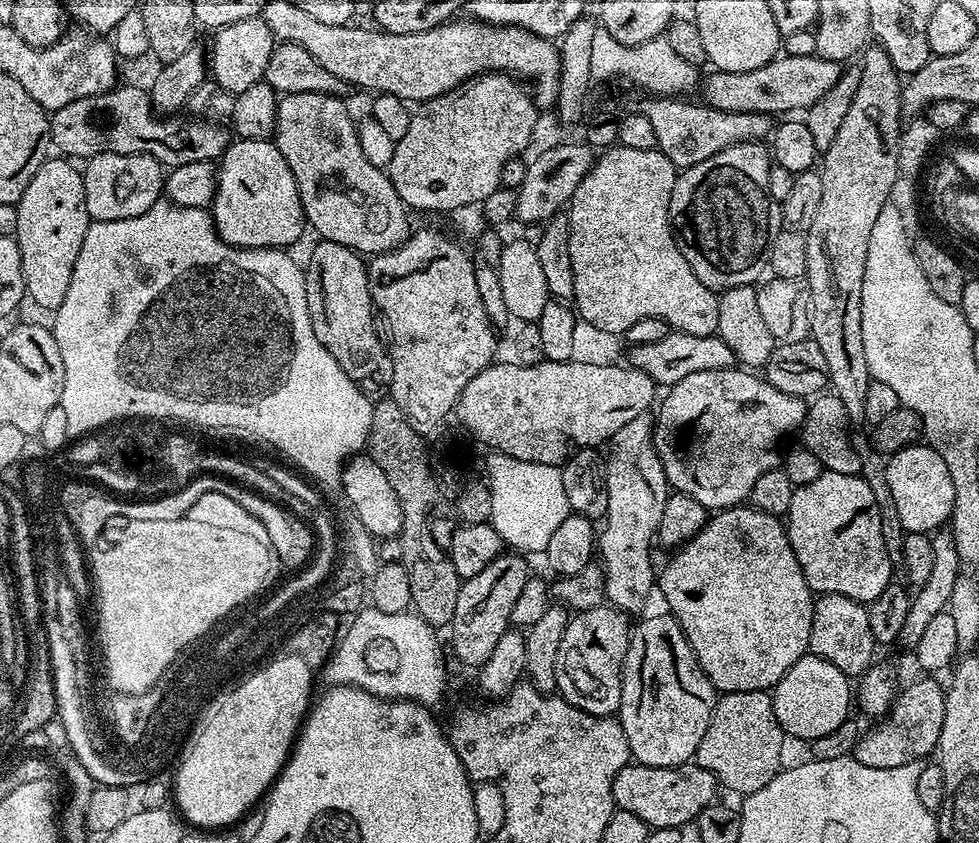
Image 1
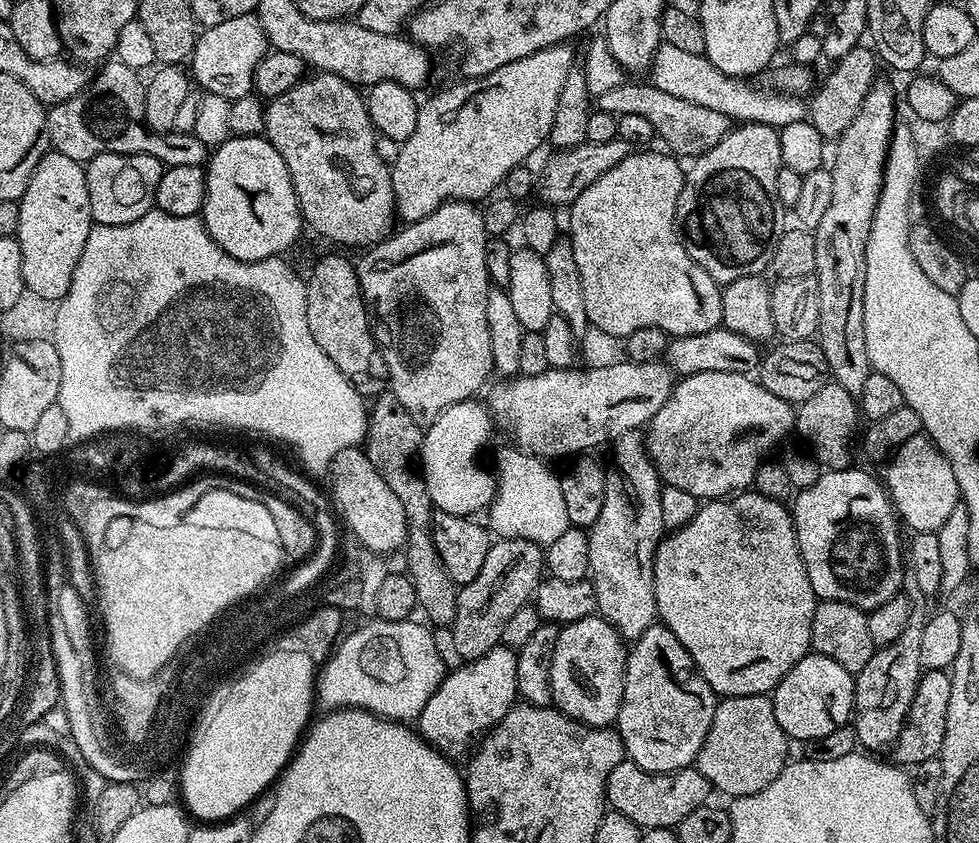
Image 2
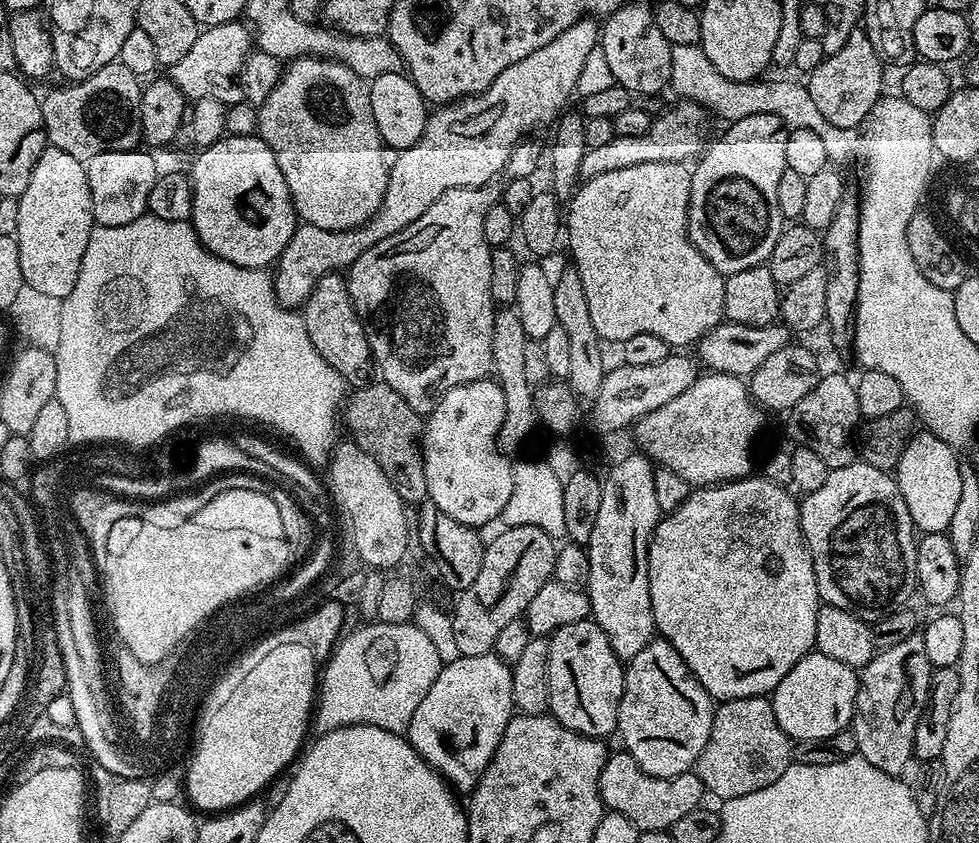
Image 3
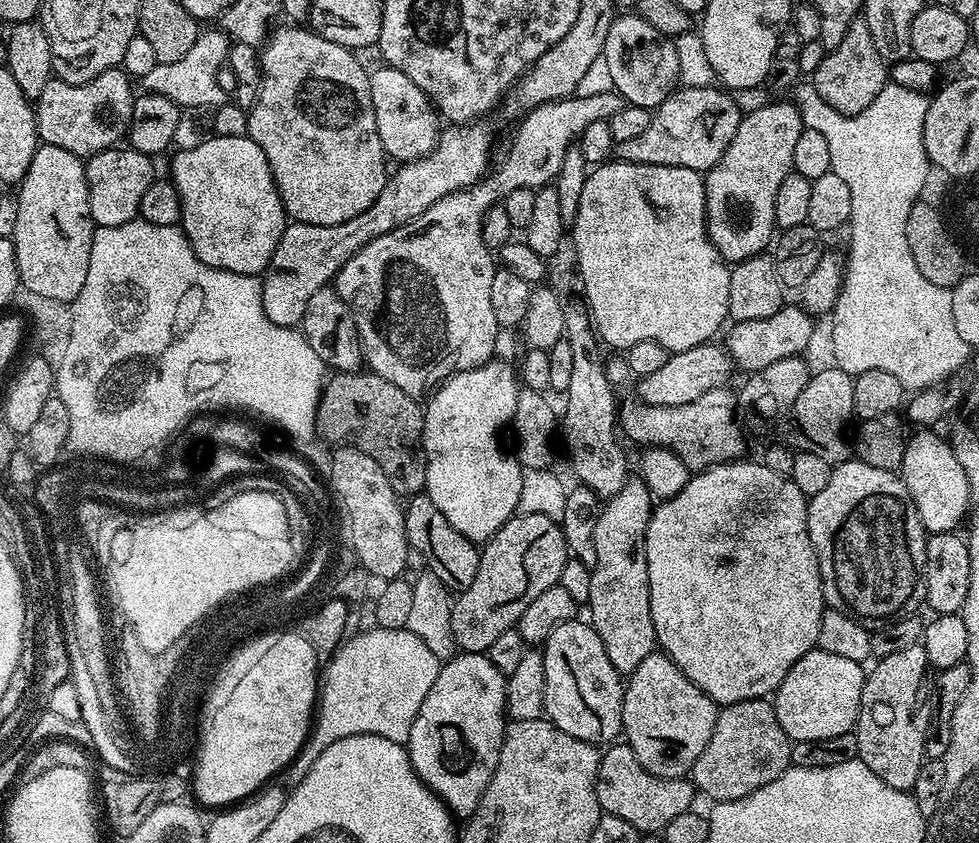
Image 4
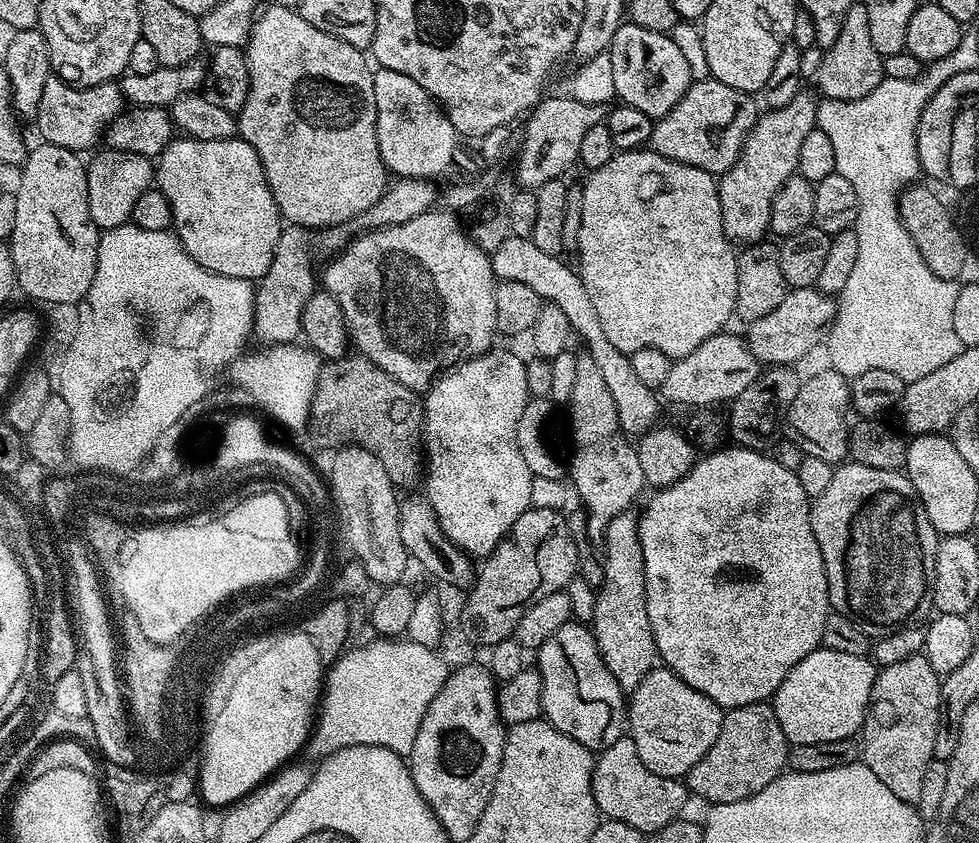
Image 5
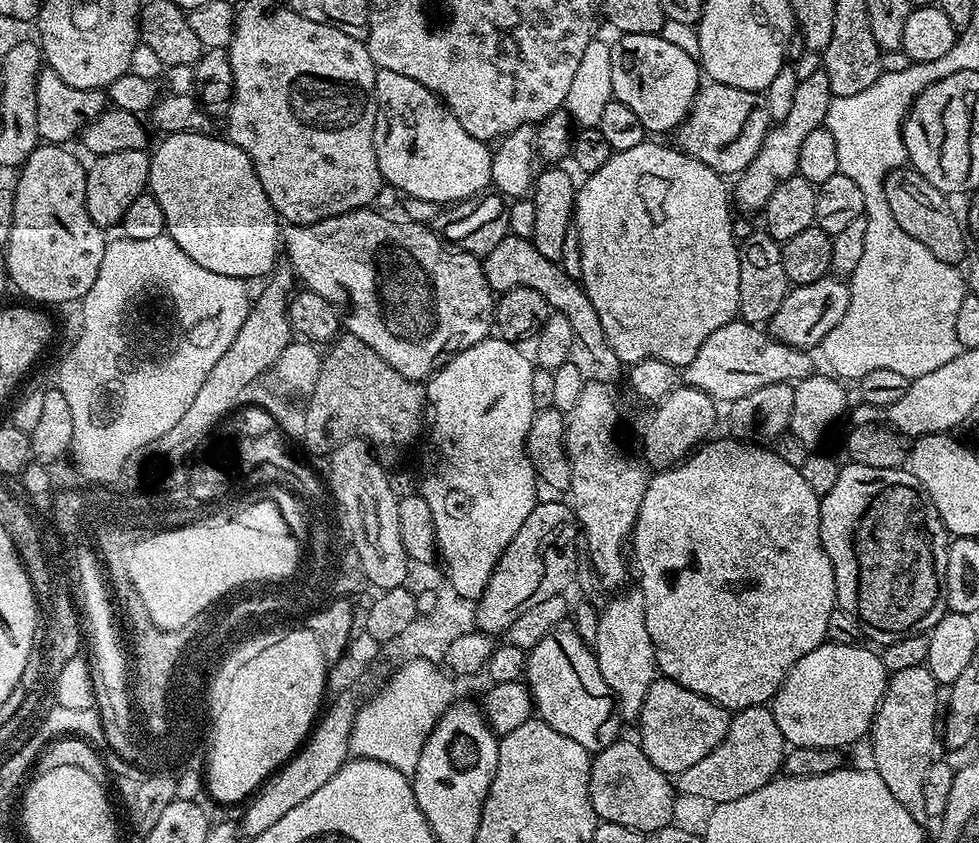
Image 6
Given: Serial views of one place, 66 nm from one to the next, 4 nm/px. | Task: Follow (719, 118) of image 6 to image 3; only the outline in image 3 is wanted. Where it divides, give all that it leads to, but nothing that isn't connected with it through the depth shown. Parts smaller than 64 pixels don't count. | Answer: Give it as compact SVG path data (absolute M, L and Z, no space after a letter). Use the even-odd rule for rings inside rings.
M692 100L676 102L669 112L657 115L650 130L638 138L622 138L616 135L603 146L588 148L582 158L579 179L598 178L598 174L610 174L610 170L626 170L626 166L642 166L642 162L674 162L683 164L692 162L705 151L708 136L709 113L701 104ZM708 136L708 137L707 137ZM705 139L705 140L704 140Z

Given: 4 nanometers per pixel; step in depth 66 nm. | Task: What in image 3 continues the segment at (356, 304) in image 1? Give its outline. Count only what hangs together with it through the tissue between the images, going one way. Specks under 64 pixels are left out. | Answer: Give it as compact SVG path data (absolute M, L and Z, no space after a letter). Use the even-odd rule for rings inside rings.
M333 274L321 278L304 301L302 315L306 334L310 342L314 342L314 350L318 350L318 354L322 354L322 358L326 358L326 362L334 366L336 373L344 377L345 381L364 382L371 377L368 376L371 372L373 375L374 361L364 333L364 323L354 310L348 293L348 282L343 275Z

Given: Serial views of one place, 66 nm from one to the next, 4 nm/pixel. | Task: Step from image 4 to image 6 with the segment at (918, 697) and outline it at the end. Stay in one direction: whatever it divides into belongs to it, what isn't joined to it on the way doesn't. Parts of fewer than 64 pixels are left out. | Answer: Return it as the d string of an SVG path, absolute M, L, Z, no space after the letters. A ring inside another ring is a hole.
M925 665L893 673L868 735L872 750L871 767L880 775L882 782L886 782L890 794L894 794L894 799L903 806L906 814L921 826L930 820L926 814L922 785L926 766L932 764L936 754L934 746L938 744L938 698L935 690L938 690L937 682Z

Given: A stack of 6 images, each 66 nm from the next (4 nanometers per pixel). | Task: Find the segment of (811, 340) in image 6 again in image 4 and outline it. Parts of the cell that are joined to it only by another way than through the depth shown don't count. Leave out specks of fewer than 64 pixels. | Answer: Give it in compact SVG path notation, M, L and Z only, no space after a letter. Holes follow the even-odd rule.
M782 307L778 314L770 314L770 318L754 318L750 322L738 320L731 325L733 328L729 330L728 337L722 340L722 344L739 371L741 368L744 374L751 374L771 366L774 362L782 362L782 358L803 354L814 320L803 307L795 307Z

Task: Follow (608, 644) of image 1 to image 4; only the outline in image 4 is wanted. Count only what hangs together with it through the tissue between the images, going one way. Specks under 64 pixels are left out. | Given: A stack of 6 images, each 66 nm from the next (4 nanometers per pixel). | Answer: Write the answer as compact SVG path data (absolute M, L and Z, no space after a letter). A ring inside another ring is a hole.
M580 618L567 620L549 634L542 645L544 665L546 666L546 694L544 695L544 716L552 721L558 730L566 730L574 738L587 744L608 746L621 735L622 706L624 705L624 685L622 674L614 670L614 662L610 662L606 654L606 646L602 638L592 629L591 623L580 621Z

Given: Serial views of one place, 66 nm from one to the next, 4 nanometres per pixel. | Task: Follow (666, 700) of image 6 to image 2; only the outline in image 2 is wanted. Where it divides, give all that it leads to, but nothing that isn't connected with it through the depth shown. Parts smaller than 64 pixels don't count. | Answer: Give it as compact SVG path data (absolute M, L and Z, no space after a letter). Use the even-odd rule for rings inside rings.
M657 622L646 630L646 634L642 634L631 645L628 652L628 662L624 665L624 693L622 694L622 702L620 703L620 713L614 725L615 731L619 732L627 759L633 760L638 766L642 766L642 770L647 772L676 772L679 768L687 768L695 761L698 750L702 750L702 742L706 742L706 730L710 730L710 722L714 718L714 710L718 703L718 697L713 692L712 687L706 682L706 678L702 678L702 674L694 666L694 662L690 658L690 654L686 650L686 646L682 646L682 642L678 642L678 638L674 638L672 631L663 624Z

